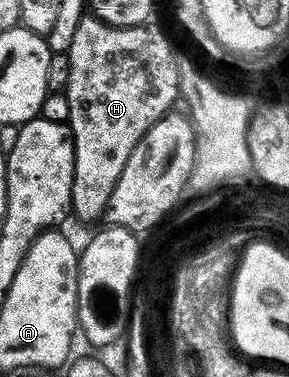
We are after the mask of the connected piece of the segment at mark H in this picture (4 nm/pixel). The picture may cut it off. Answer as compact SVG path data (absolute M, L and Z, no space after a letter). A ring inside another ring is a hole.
M86 16L79 20L79 28L75 28L75 36L71 36L71 44L67 51L71 64L71 76L63 91L69 105L69 130L73 133L75 148L75 176L71 180L72 217L81 222L97 222L106 217L111 200L111 192L115 192L115 184L119 184L119 176L123 176L123 164L127 164L127 156L135 152L135 144L143 140L147 128L158 122L162 116L170 113L179 102L180 76L177 67L178 51L173 51L169 38L153 24L143 26L107 26L103 20Z

